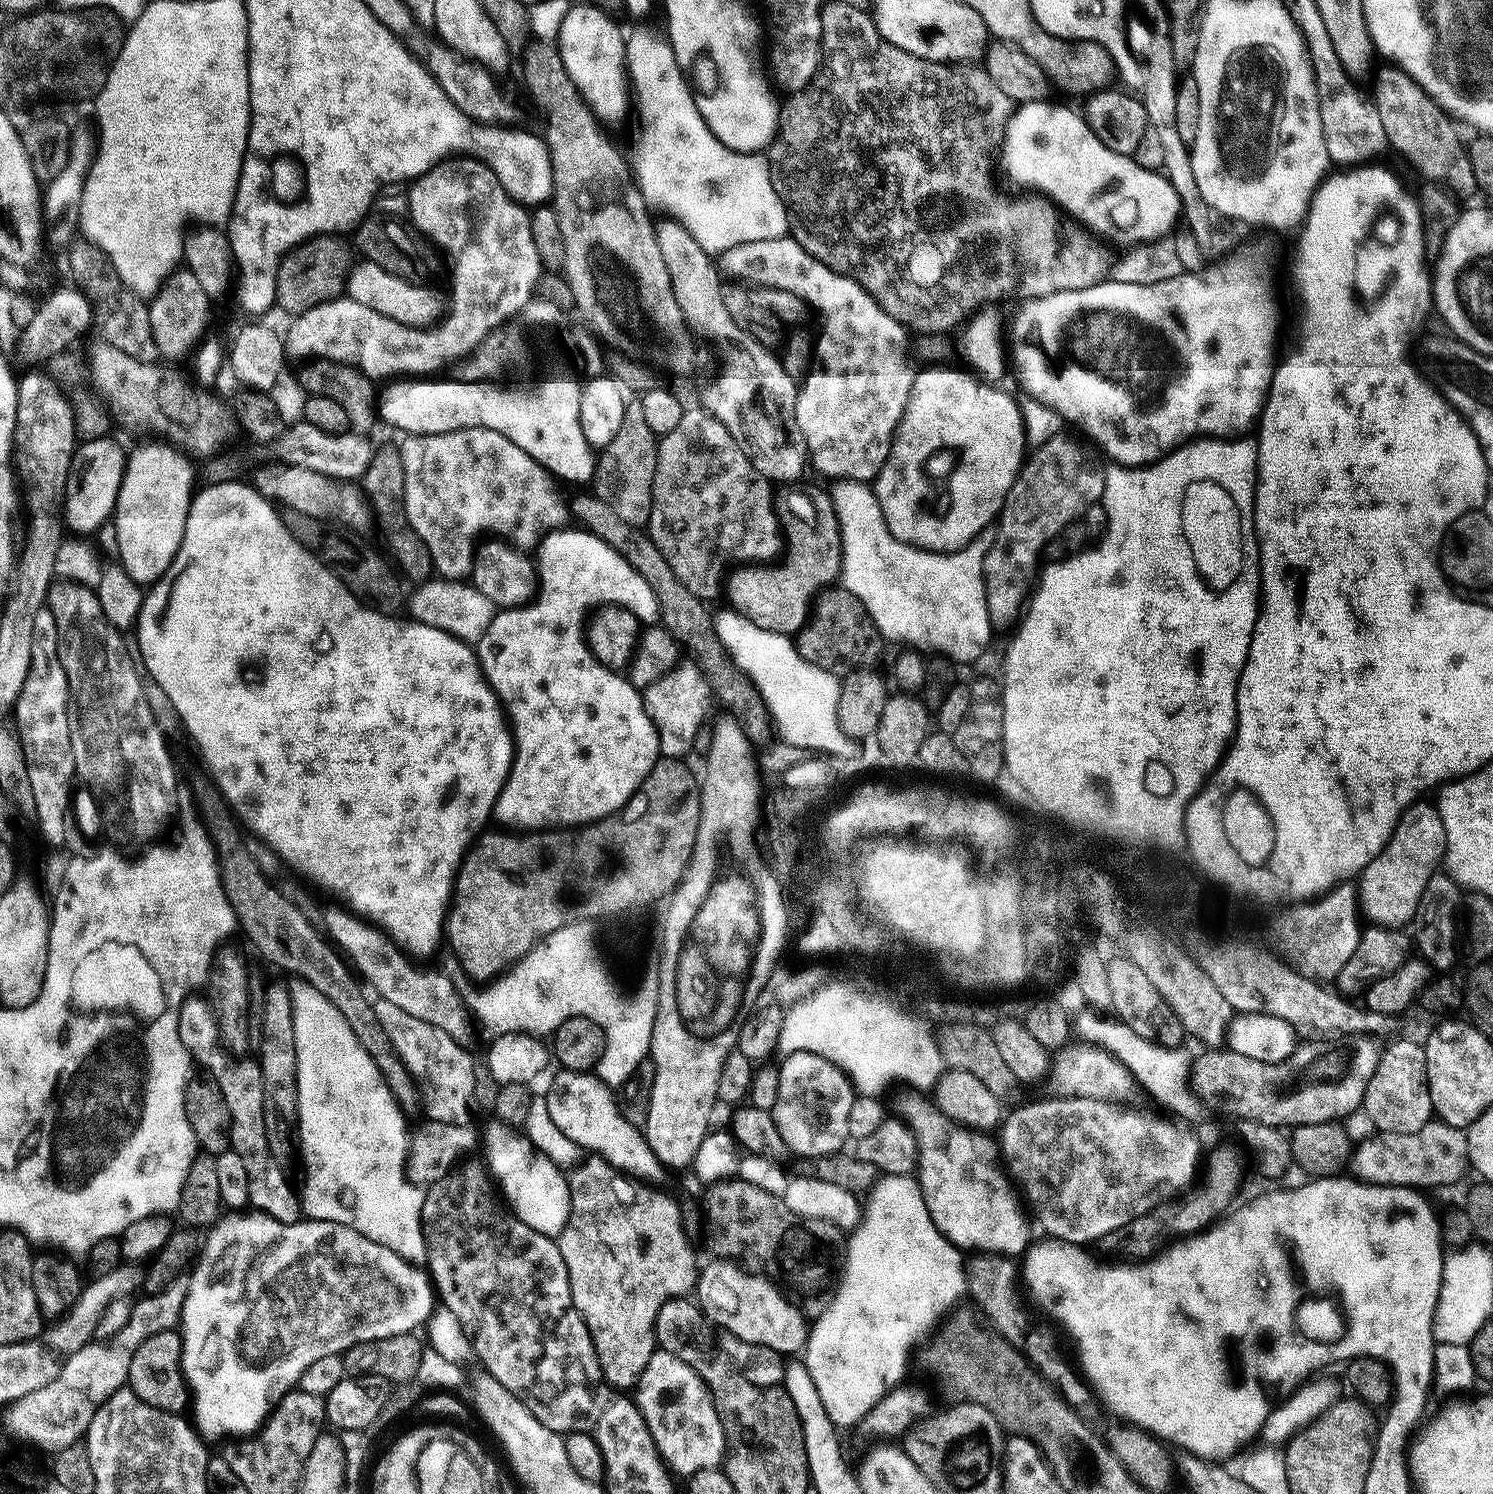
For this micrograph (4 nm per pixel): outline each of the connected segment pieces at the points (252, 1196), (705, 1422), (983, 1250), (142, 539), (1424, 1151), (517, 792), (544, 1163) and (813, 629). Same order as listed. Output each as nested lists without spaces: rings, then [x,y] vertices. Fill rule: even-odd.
[[[188,1006],[180,1010],[180,1037],[195,1063],[207,1070],[210,1076],[221,1086],[228,1102],[232,1118],[230,1135],[232,1134],[231,1151],[242,1154],[248,1171],[248,1200],[257,1209],[280,1222],[292,1224],[301,1219],[302,1205],[297,1189],[288,1185],[284,1177],[281,1161],[275,1160],[266,1138],[266,1118],[264,1117],[264,1083],[262,1070],[255,1059],[232,1058],[228,1060],[229,1053],[222,1047],[218,1039],[218,1027],[211,1007],[205,1006],[201,1012],[191,1012]],[[220,1046],[222,1049],[220,1049]],[[228,1055],[228,1056],[227,1056]]]
[[[663,1350],[653,1352],[634,1385],[634,1399],[654,1438],[654,1446],[659,1450],[661,1460],[677,1477],[687,1478],[698,1470],[721,1467],[726,1451],[722,1422],[714,1410],[714,1402],[708,1393],[708,1387],[704,1385],[702,1378],[698,1378],[698,1374],[690,1365],[682,1362],[682,1358],[676,1358],[674,1354]]]
[[[916,1090],[906,1091],[910,1092],[900,1092],[893,1098],[892,1108],[897,1112],[893,1113],[916,1140],[920,1189],[934,1226],[938,1226],[941,1234],[955,1248],[965,1253],[1016,1258],[1027,1252],[1033,1239],[1028,1229],[1029,1217],[1013,1181],[1002,1167],[997,1141],[993,1137],[991,1140],[988,1137],[991,1135],[983,1131],[969,1130],[957,1124],[940,1112],[929,1097],[928,1100],[924,1097],[927,1095]]]
[[[144,443],[148,444],[127,453],[114,521],[118,528],[119,561],[136,582],[151,586],[168,569],[182,542],[188,508],[194,499],[193,461],[167,443]]]
[[[1433,1119],[1414,1134],[1386,1132],[1371,1136],[1353,1151],[1350,1168],[1361,1181],[1369,1184],[1389,1184],[1392,1188],[1440,1188],[1452,1184],[1470,1165],[1465,1129]]]
[[[557,530],[553,533],[549,533],[548,536],[541,541],[540,547],[537,547],[534,552],[534,567],[538,573],[538,591],[532,601],[531,604],[525,604],[523,608],[505,608],[503,610],[497,611],[495,615],[493,615],[492,621],[490,622],[490,626],[486,630],[486,634],[482,634],[482,638],[478,642],[478,659],[480,661],[480,668],[484,671],[484,676],[488,680],[489,686],[492,687],[493,692],[496,693],[497,696],[500,697],[501,705],[506,713],[507,719],[510,721],[510,731],[512,734],[512,739],[514,741],[514,751],[512,753],[512,768],[508,772],[508,777],[506,778],[506,782],[502,786],[502,790],[498,794],[498,798],[496,799],[496,807],[494,809],[494,820],[497,820],[497,825],[503,826],[508,830],[515,830],[520,834],[536,834],[541,830],[572,830],[577,826],[587,826],[589,824],[595,824],[601,820],[605,820],[608,816],[619,813],[621,811],[620,807],[627,805],[629,801],[635,797],[636,793],[640,790],[640,785],[643,784],[645,778],[650,774],[650,770],[656,764],[658,757],[660,756],[660,739],[658,738],[658,734],[656,733],[656,726],[652,723],[652,720],[648,716],[648,710],[644,707],[644,697],[642,695],[641,689],[636,688],[631,684],[628,678],[625,678],[619,671],[613,670],[611,668],[606,667],[604,664],[598,663],[595,656],[592,655],[591,650],[588,648],[587,639],[582,635],[582,623],[584,617],[584,606],[586,604],[620,604],[626,610],[630,610],[636,616],[637,620],[641,622],[647,622],[647,620],[655,621],[657,617],[660,615],[660,603],[658,602],[658,598],[654,594],[654,590],[650,588],[650,582],[646,582],[646,578],[642,573],[638,571],[634,566],[627,561],[627,558],[623,556],[622,553],[618,553],[602,538],[595,535],[595,533],[589,530],[581,530],[582,532],[568,532],[569,530]]]
[[[499,1127],[492,1128],[488,1132],[488,1160],[486,1159],[486,1167],[493,1181],[498,1185],[502,1196],[502,1191],[504,1191],[505,1197],[503,1196],[503,1199],[506,1201],[507,1207],[513,1216],[518,1217],[522,1222],[526,1222],[526,1226],[538,1230],[543,1236],[559,1237],[560,1231],[566,1226],[568,1215],[572,1209],[572,1189],[569,1177],[565,1175],[560,1165],[556,1164],[548,1155],[537,1151],[531,1141],[528,1140],[528,1137],[517,1131],[515,1127]]]
[[[843,586],[832,587],[823,589],[824,596],[815,597],[810,608],[812,617],[794,640],[803,660],[829,670],[835,669],[835,664],[840,664],[843,660],[848,664],[854,663],[867,650],[868,643],[874,637],[874,625],[862,602],[858,602],[858,598],[854,598],[854,594],[850,594],[850,590]]]

